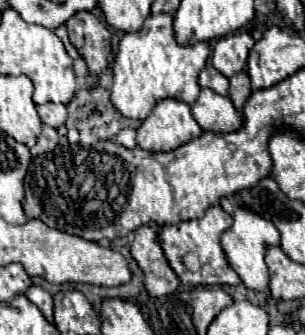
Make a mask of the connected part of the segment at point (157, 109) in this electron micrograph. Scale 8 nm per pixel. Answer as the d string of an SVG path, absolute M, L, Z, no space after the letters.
M162 98L136 130L136 142L144 150L174 150L202 134L190 106L174 98Z

